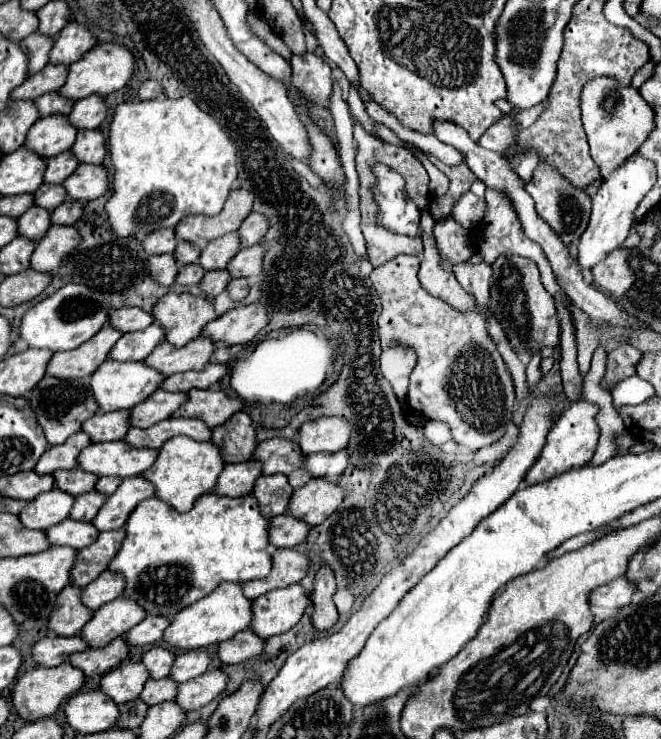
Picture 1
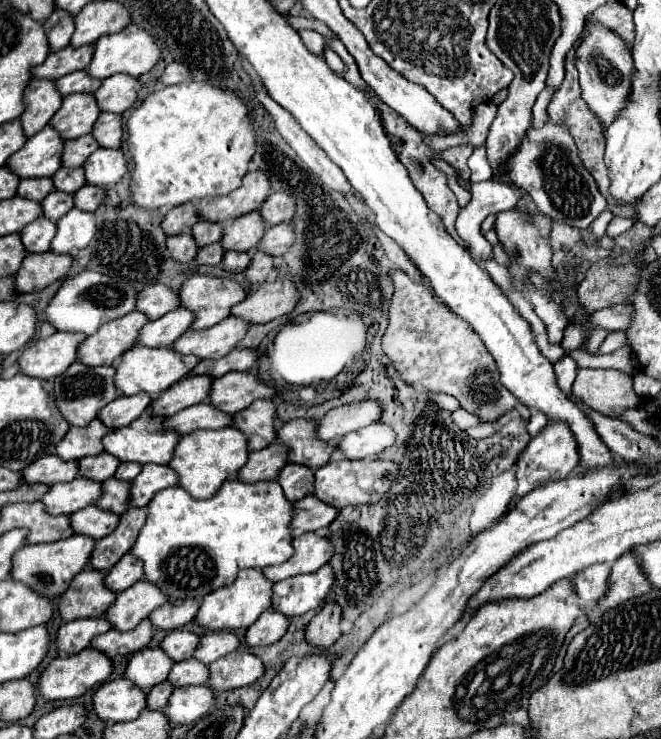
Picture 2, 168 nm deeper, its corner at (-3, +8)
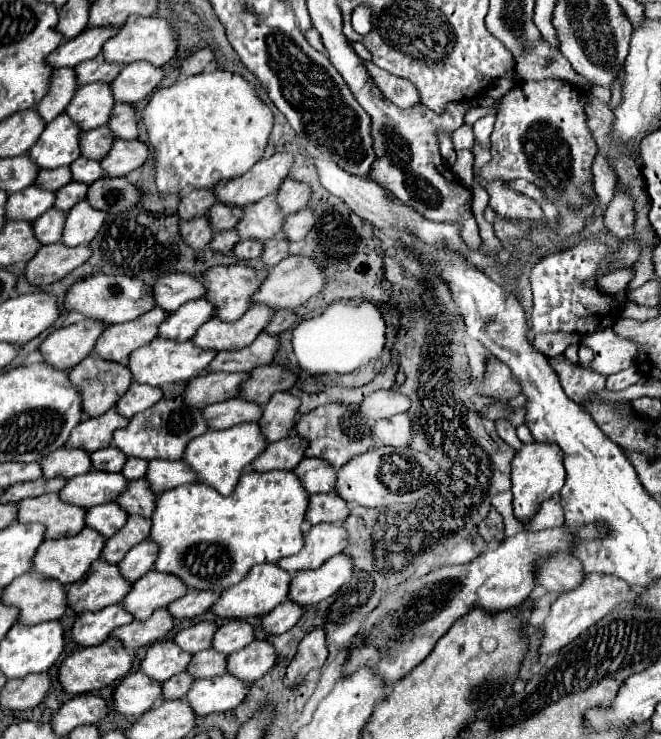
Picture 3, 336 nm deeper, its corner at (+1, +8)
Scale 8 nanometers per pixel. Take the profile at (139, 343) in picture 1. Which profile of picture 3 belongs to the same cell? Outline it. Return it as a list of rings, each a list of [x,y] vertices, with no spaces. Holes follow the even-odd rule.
[[[204,298],[186,302],[176,312],[168,314],[166,322],[162,322],[162,326],[158,326],[158,336],[170,338],[176,342],[186,342],[194,336],[194,332],[204,322],[208,322],[212,318],[212,314],[214,314],[214,308]]]

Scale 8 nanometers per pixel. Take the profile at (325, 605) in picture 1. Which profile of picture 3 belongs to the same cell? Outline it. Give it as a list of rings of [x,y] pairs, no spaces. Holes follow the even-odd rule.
[[[320,626],[320,628],[314,628],[310,634],[306,634],[306,638],[300,642],[298,652],[286,670],[288,686],[300,684],[306,674],[310,674],[312,670],[320,670],[326,658],[328,658],[326,632]]]

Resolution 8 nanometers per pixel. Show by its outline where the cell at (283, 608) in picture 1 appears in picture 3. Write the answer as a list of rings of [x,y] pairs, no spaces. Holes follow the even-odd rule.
[[[338,554],[316,570],[296,572],[290,582],[288,598],[300,606],[316,606],[318,602],[332,596],[342,584],[350,582],[350,576],[352,560],[344,554]]]

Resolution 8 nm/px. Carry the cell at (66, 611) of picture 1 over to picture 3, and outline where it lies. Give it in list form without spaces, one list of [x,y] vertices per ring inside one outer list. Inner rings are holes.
[[[96,560],[88,574],[68,588],[68,606],[76,612],[98,612],[106,606],[122,602],[130,590],[130,582],[120,576],[118,566]]]

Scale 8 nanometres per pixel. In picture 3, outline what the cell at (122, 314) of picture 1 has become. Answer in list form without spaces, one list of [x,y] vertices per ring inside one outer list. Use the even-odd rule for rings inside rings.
[[[166,274],[158,278],[158,282],[152,288],[156,306],[166,312],[176,312],[182,304],[198,300],[206,292],[200,280],[188,274]]]

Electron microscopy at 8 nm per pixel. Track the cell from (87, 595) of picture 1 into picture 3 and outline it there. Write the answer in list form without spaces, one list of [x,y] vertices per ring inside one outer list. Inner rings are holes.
[[[144,540],[142,544],[134,546],[124,560],[118,564],[120,574],[128,580],[128,582],[136,582],[140,576],[144,576],[146,572],[152,570],[154,558],[158,554],[158,546],[152,540]]]

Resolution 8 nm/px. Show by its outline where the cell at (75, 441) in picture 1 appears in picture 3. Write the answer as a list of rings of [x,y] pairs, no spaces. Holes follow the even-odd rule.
[[[110,408],[106,414],[98,418],[86,418],[82,420],[70,434],[66,448],[84,448],[86,452],[96,452],[102,448],[108,448],[112,444],[112,432],[118,428],[124,428],[128,424],[128,418],[116,414],[114,408]]]

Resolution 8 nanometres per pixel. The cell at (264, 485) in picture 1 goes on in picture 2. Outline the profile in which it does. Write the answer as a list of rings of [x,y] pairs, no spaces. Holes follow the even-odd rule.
[[[290,464],[290,466],[282,468],[278,482],[284,488],[286,498],[290,502],[296,502],[296,500],[314,492],[314,470],[308,468],[308,466]]]

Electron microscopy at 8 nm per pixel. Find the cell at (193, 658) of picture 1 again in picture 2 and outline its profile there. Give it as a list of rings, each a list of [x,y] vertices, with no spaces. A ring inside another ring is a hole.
[[[228,630],[210,632],[210,634],[202,636],[198,650],[194,652],[194,658],[204,664],[212,664],[214,660],[234,652],[238,646],[240,646],[240,638],[236,634],[232,634]]]

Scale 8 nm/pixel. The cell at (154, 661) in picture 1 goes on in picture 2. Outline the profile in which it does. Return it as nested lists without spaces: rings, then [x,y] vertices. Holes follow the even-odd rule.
[[[174,630],[170,632],[164,640],[162,640],[162,650],[174,660],[174,662],[182,662],[182,660],[188,660],[192,658],[196,646],[198,646],[200,638],[192,632],[186,632],[186,630]]]

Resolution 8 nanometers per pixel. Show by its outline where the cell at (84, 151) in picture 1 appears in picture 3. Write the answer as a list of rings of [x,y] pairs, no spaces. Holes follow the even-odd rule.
[[[116,102],[114,110],[110,114],[110,122],[106,126],[110,126],[110,130],[114,130],[114,138],[118,138],[118,140],[136,140],[138,124],[134,118],[134,106]]]

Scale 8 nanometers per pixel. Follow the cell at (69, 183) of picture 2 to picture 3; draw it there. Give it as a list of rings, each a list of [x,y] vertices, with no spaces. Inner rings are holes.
[[[78,158],[76,162],[70,164],[72,170],[72,180],[82,182],[82,184],[92,184],[94,180],[98,180],[102,176],[102,168],[98,160],[86,160],[86,158]]]

